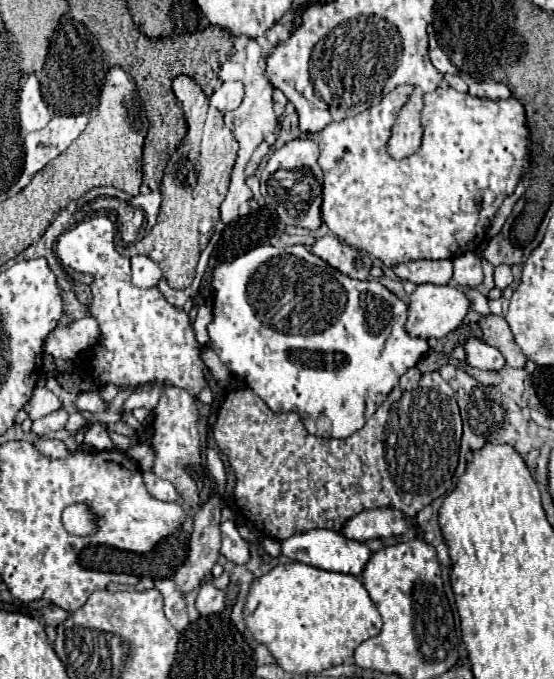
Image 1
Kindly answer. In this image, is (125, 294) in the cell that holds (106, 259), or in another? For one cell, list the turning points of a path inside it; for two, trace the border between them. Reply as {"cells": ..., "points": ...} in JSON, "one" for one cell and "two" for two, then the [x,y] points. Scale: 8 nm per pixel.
{"cells":"one","points":[[119,284],[125,288]]}

